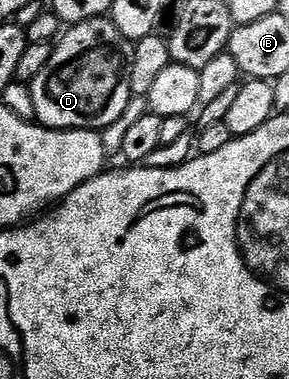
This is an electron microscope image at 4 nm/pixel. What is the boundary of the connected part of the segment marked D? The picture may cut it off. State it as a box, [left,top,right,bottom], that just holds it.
[32,18,134,133]

